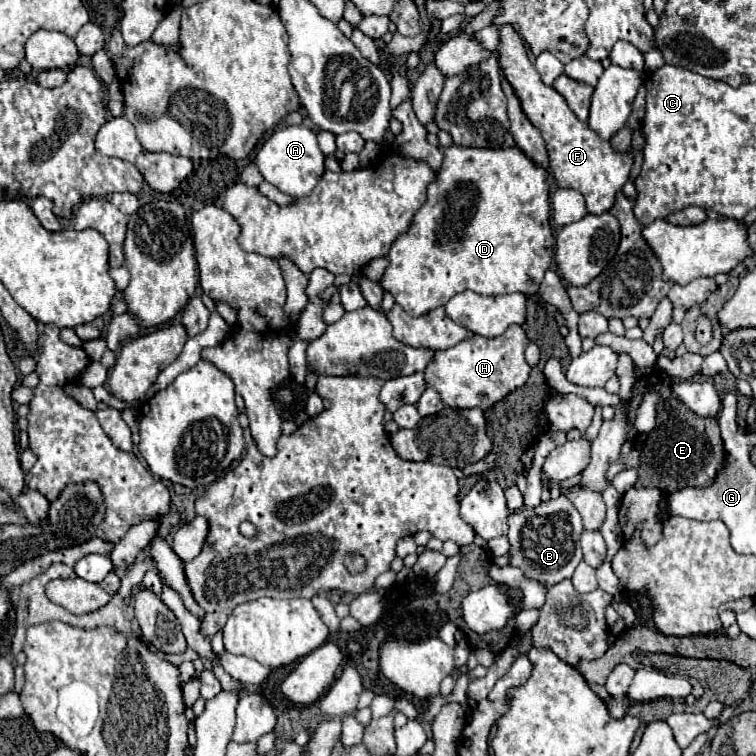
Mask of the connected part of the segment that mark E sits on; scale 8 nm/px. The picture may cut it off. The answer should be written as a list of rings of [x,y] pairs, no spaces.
[[[671,391],[669,399],[657,411],[657,423],[651,433],[639,433],[633,447],[641,455],[637,487],[659,487],[673,493],[685,487],[705,487],[713,483],[717,473],[725,467],[727,451],[721,439],[717,419],[701,419],[685,407]]]

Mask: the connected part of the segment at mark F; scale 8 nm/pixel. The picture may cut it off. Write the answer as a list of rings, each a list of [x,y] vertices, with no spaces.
[[[501,25],[501,45],[497,49],[497,59],[503,67],[507,81],[513,85],[525,115],[545,139],[549,153],[549,169],[557,185],[577,189],[585,197],[585,205],[591,215],[601,215],[609,211],[615,205],[615,195],[629,179],[629,171],[633,165],[633,157],[629,155],[629,151],[615,151],[607,139],[603,139],[587,123],[579,121],[573,111],[569,111],[565,99],[553,87],[547,87],[541,81],[541,75],[527,57],[523,41],[509,25]]]

